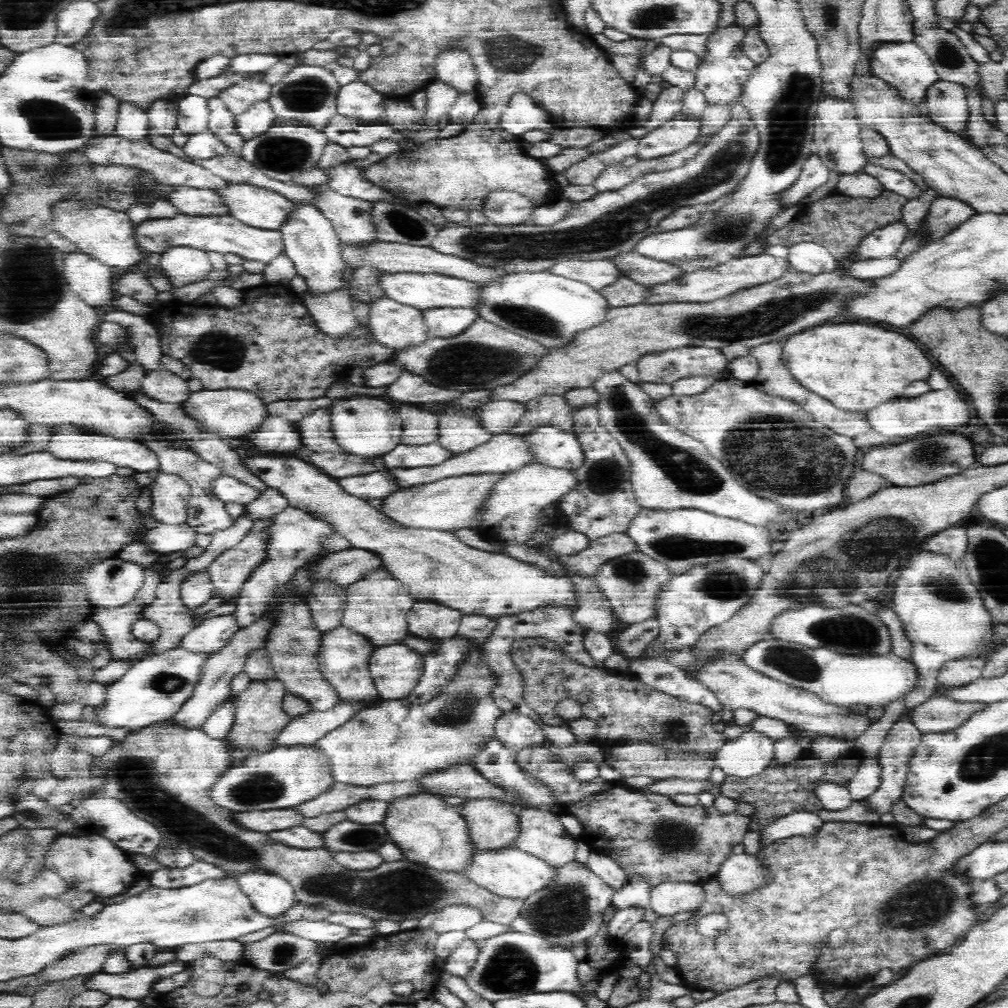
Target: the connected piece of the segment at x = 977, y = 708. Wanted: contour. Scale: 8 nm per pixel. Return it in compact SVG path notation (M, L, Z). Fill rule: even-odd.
M935 693L922 700L920 704L905 706L902 714L894 720L894 726L898 721L908 719L921 736L930 733L945 733L960 728L972 716L985 711L994 702L966 702L956 700L946 693Z

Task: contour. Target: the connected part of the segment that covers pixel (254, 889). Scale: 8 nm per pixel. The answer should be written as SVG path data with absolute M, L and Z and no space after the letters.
M248 874L240 878L239 884L245 895L248 895L254 910L268 919L282 918L296 905L294 888L286 880Z

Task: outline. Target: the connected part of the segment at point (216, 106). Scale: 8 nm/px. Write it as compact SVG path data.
M220 97L207 98L209 130L231 149L232 154L238 154L245 143L234 129L234 115L226 108Z

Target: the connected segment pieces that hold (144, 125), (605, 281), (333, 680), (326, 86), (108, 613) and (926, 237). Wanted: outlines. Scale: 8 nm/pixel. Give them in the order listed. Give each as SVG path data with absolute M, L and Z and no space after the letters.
M120 100L115 134L132 140L138 140L138 138L144 140L148 126L147 106L128 100Z
M614 258L566 259L558 261L550 272L581 281L598 290L626 277L624 271L614 262Z
M344 626L332 633L324 634L321 642L319 671L334 687L334 690L338 691L341 700L354 707L366 708L366 706L372 706L383 700L369 671L374 649L375 646L370 644L366 637L355 634Z
M302 66L294 68L273 87L267 100L278 120L294 121L298 124L323 130L328 121L337 113L336 94L340 83L326 68L312 68Z
M145 572L145 583L142 585L140 592L136 594L136 598L120 606L120 608L113 608L112 610L104 610L102 607L96 609L92 614L92 621L97 622L100 625L100 630L102 636L106 640L106 648L110 651L110 660L118 661L118 663L124 663L128 665L128 668L145 658L157 655L158 653L163 653L164 650L159 650L155 648L153 641L140 640L135 637L132 627L138 619L138 612L144 610L147 606L150 606L154 600L156 600L158 585L160 584L160 579L154 574L154 572Z
M939 195L926 210L924 218L913 233L907 228L904 240L896 250L895 258L904 262L922 248L942 240L977 211L965 202Z

